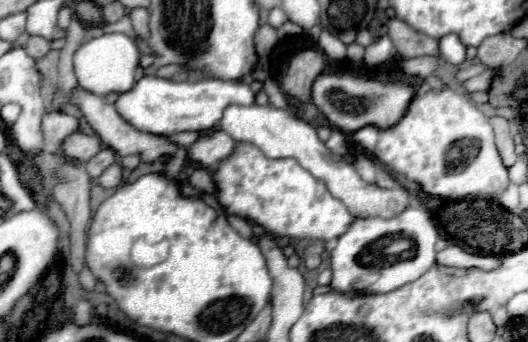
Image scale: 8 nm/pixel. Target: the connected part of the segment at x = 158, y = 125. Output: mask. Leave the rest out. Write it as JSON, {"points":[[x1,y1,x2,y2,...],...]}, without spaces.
{"points":[[142,76,130,92,120,94,116,100,116,110,124,120,128,120,136,130,174,136,184,130,200,130,218,126,222,114,228,106,252,106,256,102,256,92,250,90,244,82,226,82,216,78,204,80,186,80,186,82,172,82,166,78,156,76]]}

